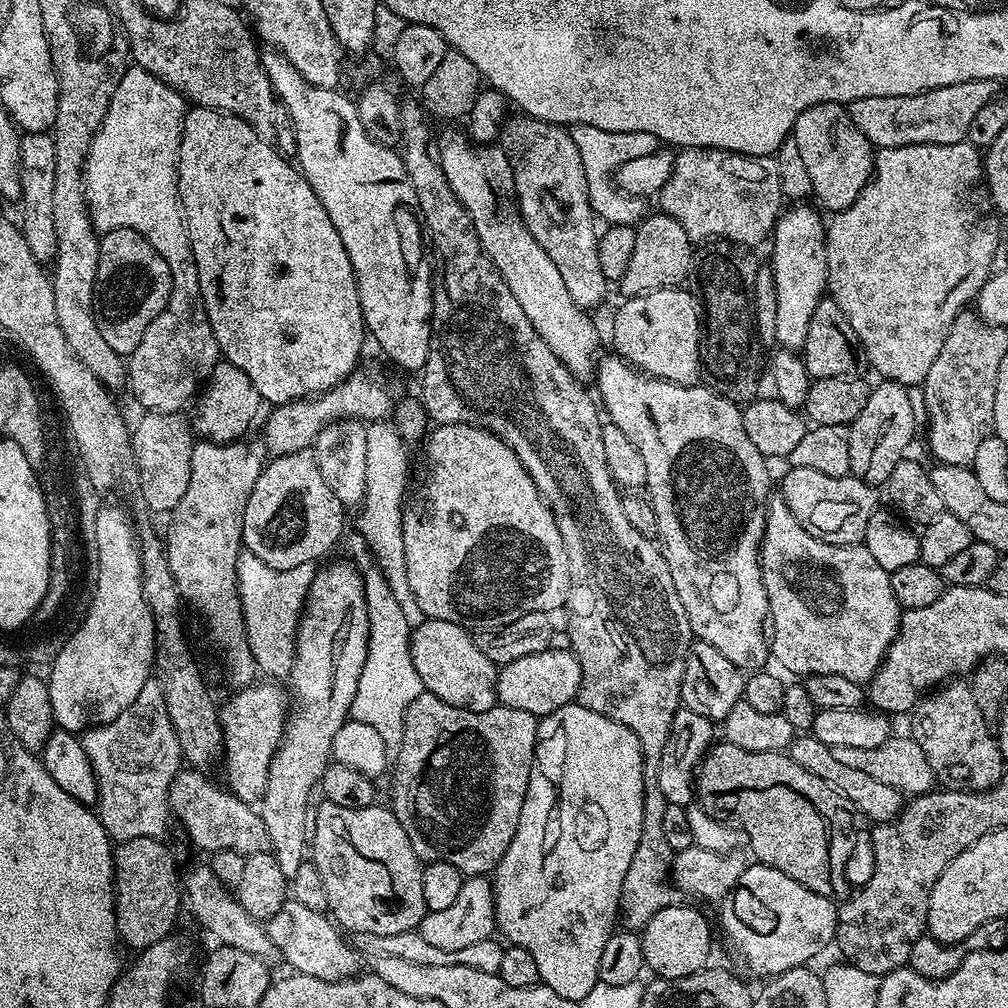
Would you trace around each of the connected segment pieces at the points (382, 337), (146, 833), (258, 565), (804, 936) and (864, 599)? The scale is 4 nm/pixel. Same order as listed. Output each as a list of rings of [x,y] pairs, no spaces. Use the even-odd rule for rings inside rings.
[[[261,51],[260,62],[266,78],[270,80],[272,93],[283,111],[284,108],[288,111],[286,120],[294,130],[294,160],[300,175],[310,182],[314,194],[318,194],[318,202],[326,206],[326,214],[330,214],[330,222],[334,222],[334,230],[338,230],[338,238],[342,238],[342,246],[346,246],[346,254],[350,254],[350,266],[356,275],[367,335],[376,339],[377,346],[398,367],[419,373],[426,366],[426,358],[430,358],[434,279],[424,261],[422,224],[413,211],[416,208],[416,195],[412,179],[406,174],[403,155],[395,147],[374,142],[374,138],[366,134],[362,122],[358,122],[358,110],[351,95],[343,96],[336,88],[323,88],[306,82],[302,74],[298,74],[298,70],[294,70],[294,66],[290,66],[288,59],[278,51]]]
[[[149,678],[134,702],[114,722],[88,729],[81,740],[94,766],[99,786],[96,812],[108,836],[117,843],[131,838],[161,839],[170,821],[170,782],[181,771],[184,759],[159,681]]]
[[[242,550],[238,554],[236,573],[248,645],[254,654],[259,675],[276,682],[283,681],[286,662],[291,661],[294,651],[294,633],[300,624],[300,613],[304,611],[304,598],[312,585],[313,565],[294,566],[294,570],[274,570],[266,566],[262,558],[254,558],[254,554]]]
[[[759,862],[745,867],[742,878],[738,878],[731,893],[719,901],[720,928],[724,936],[735,947],[737,956],[756,976],[771,978],[791,968],[805,967],[827,944],[831,945],[836,938],[837,905],[829,897],[814,894],[802,882],[782,874],[777,868],[767,868]]]
[[[779,494],[773,495],[768,501],[768,513],[766,514],[766,526],[764,537],[760,543],[760,577],[766,586],[766,598],[768,599],[768,615],[770,617],[770,656],[777,660],[788,672],[793,672],[799,678],[807,678],[814,674],[839,674],[841,678],[850,678],[850,682],[864,686],[880,668],[884,655],[894,642],[894,638],[900,630],[900,618],[902,609],[900,603],[894,598],[894,590],[890,590],[890,574],[874,562],[870,550],[859,544],[827,544],[802,530],[798,518],[790,514],[790,506]]]

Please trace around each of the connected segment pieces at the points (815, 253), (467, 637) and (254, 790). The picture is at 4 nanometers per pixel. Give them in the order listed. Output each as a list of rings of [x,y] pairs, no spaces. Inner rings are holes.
[[[800,202],[792,208],[783,213],[780,219],[776,222],[776,227],[771,229],[770,238],[772,238],[772,259],[770,259],[770,265],[774,274],[775,289],[778,294],[778,314],[775,315],[775,329],[777,330],[776,344],[782,348],[791,348],[793,350],[803,349],[804,343],[806,342],[806,334],[810,331],[810,318],[814,315],[814,310],[818,306],[820,300],[825,299],[828,290],[828,259],[826,258],[826,238],[824,237],[826,231],[826,220],[825,217],[820,217],[821,213],[817,211],[815,207],[811,208],[811,203]]]
[[[427,618],[421,619],[413,627],[412,641],[410,642],[410,658],[414,658],[414,670],[418,670],[418,678],[424,684],[424,691],[434,694],[438,698],[442,698],[442,702],[450,702],[450,706],[458,706],[462,710],[470,710],[471,712],[481,712],[482,710],[490,710],[497,707],[498,701],[496,698],[496,674],[498,671],[497,665],[490,662],[490,658],[486,658],[486,654],[482,654],[482,650],[478,650],[473,633],[469,629],[464,628],[460,624],[454,622],[442,622],[441,620],[430,620]]]
[[[253,682],[241,687],[228,701],[219,705],[220,730],[224,735],[224,776],[228,779],[227,791],[236,796],[242,803],[252,806],[261,799],[267,786],[267,775],[270,774],[271,759],[280,746],[284,734],[284,723],[288,720],[290,696],[287,691],[280,689],[276,682]]]

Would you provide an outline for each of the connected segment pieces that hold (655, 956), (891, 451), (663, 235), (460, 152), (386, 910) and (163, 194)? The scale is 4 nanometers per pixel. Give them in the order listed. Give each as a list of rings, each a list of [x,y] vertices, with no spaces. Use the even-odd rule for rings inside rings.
[[[677,902],[658,910],[654,918],[642,930],[642,950],[647,971],[661,980],[682,978],[700,971],[709,963],[708,955],[712,952],[712,928],[708,920],[696,908],[683,908]]]
[[[881,379],[880,385],[873,387],[866,398],[866,406],[862,406],[862,414],[854,418],[849,427],[850,434],[850,466],[851,475],[865,480],[873,486],[887,485],[890,473],[900,460],[905,459],[908,447],[912,444],[912,435],[916,432],[916,408],[912,405],[912,396],[907,387],[893,380]]]
[[[662,211],[656,216],[648,216],[641,224],[635,225],[634,254],[630,257],[630,266],[626,274],[618,281],[621,297],[641,296],[654,290],[674,288],[685,283],[688,271],[693,271],[694,256],[692,248],[694,241],[682,230],[682,226]]]
[[[460,134],[446,137],[440,148],[438,144],[438,159],[446,174],[446,182],[450,182],[450,190],[454,190],[466,214],[470,214],[470,222],[478,234],[480,245],[484,247],[484,253],[500,271],[514,298],[518,298],[518,306],[522,306],[526,318],[530,318],[530,326],[538,330],[542,342],[546,342],[546,346],[550,346],[550,350],[558,354],[558,358],[576,375],[577,380],[591,381],[600,332],[596,329],[595,322],[588,317],[591,315],[580,308],[574,298],[570,298],[570,293],[562,282],[562,274],[558,274],[546,250],[542,250],[542,246],[534,242],[519,211],[511,203],[508,205],[500,201],[503,192],[513,191],[512,164],[504,149],[477,144],[469,140],[467,135]]]
[[[321,799],[319,803],[320,805],[315,805],[314,819],[310,824],[310,860],[311,863],[318,866],[318,874],[322,874],[322,886],[326,889],[326,902],[328,903],[328,912],[331,919],[341,929],[349,928],[352,932],[361,932],[361,937],[364,938],[402,934],[403,932],[419,929],[422,918],[426,915],[424,899],[422,898],[422,874],[424,869],[422,861],[416,857],[414,850],[410,846],[410,838],[406,838],[406,830],[402,830],[402,822],[398,822],[398,818],[393,814],[391,807],[347,808],[346,806],[334,806],[334,802],[326,799]]]
[[[130,66],[126,70],[126,74],[122,74],[122,82],[118,82],[118,90],[114,90],[114,98],[110,98],[110,106],[106,110],[106,118],[102,122],[98,134],[92,139],[92,146],[88,151],[88,161],[84,164],[84,193],[86,194],[86,202],[88,203],[88,213],[97,233],[103,234],[115,228],[134,230],[138,234],[142,234],[142,238],[146,238],[146,242],[150,242],[150,246],[154,246],[154,250],[158,250],[162,254],[162,258],[166,258],[166,266],[170,266],[170,274],[172,275],[170,298],[166,302],[162,314],[158,314],[158,318],[154,318],[154,322],[150,322],[150,326],[146,326],[146,334],[142,334],[142,342],[126,360],[127,387],[129,389],[132,387],[132,392],[136,395],[137,402],[142,406],[141,409],[150,412],[180,412],[184,410],[184,407],[188,404],[188,399],[190,399],[190,404],[193,397],[201,391],[202,385],[207,381],[208,375],[214,370],[216,363],[221,359],[220,347],[214,338],[214,330],[210,326],[210,318],[206,314],[202,290],[198,286],[198,266],[194,262],[194,254],[190,246],[188,225],[184,222],[184,211],[180,209],[178,170],[176,167],[178,166],[178,158],[180,157],[180,139],[182,138],[185,111],[186,100],[178,90],[174,90],[169,84],[162,82],[162,78],[150,74],[145,68]]]

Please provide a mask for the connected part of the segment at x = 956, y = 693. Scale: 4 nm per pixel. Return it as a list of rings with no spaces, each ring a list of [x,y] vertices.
[[[948,682],[935,689],[931,694],[925,695],[916,701],[911,713],[912,740],[918,742],[926,760],[930,763],[931,772],[935,774],[936,781],[949,791],[984,791],[992,788],[1000,781],[1006,770],[1006,762],[1001,756],[993,729],[982,718],[978,706],[974,702],[971,687],[964,682]]]

